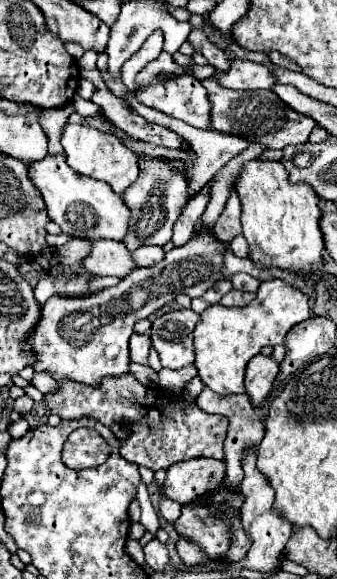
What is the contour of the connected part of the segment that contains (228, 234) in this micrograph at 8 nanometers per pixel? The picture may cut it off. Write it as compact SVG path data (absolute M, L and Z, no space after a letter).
M235 190L227 199L224 210L218 218L214 232L219 240L229 244L237 235L242 234L241 203Z

